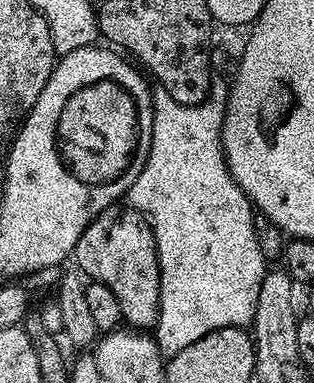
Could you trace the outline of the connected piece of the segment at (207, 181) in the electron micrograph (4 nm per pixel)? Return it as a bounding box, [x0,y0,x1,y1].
[128,72,268,356]

